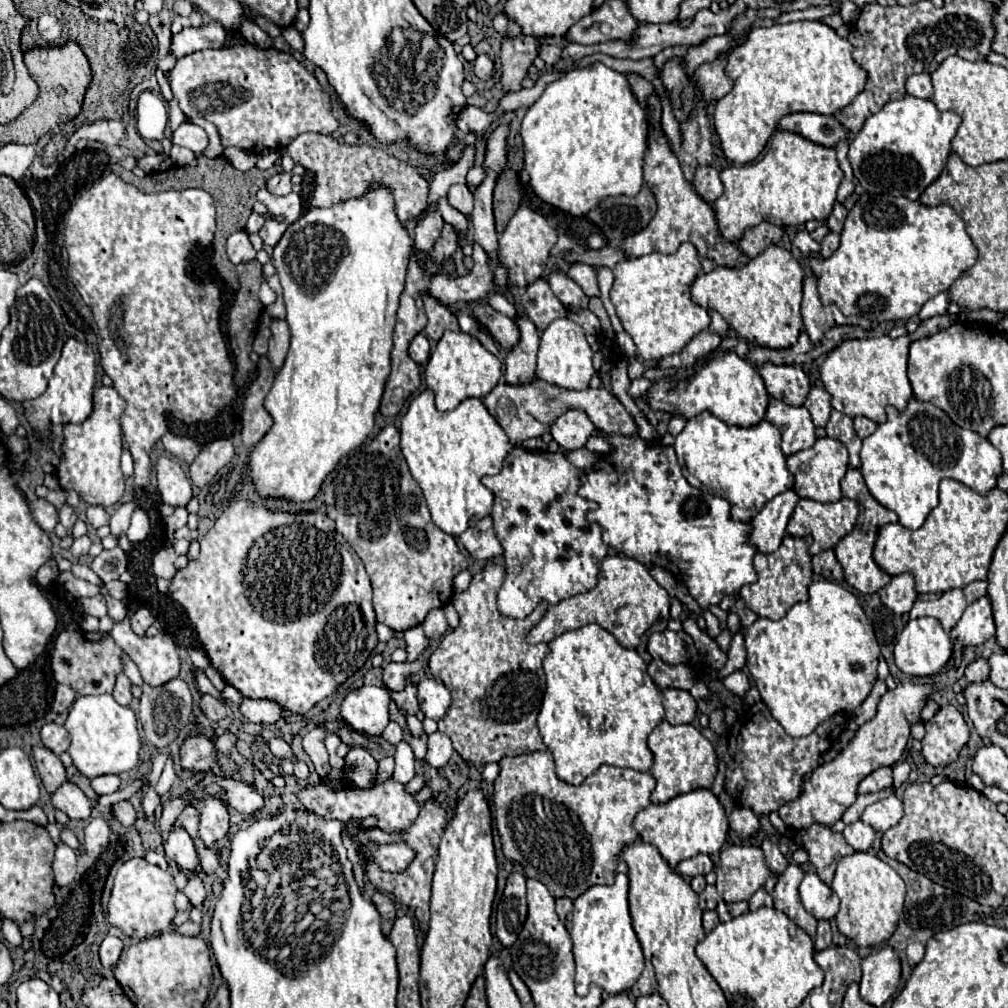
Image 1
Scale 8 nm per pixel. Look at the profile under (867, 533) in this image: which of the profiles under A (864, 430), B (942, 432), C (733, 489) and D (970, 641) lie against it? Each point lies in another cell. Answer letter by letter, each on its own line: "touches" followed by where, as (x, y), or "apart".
A: apart
B: touches (883, 505)
C: apart
D: apart

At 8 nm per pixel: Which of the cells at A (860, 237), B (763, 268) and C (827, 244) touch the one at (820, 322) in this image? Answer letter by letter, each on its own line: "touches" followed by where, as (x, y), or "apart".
A: touches (838, 307)
B: touches (800, 304)
C: apart

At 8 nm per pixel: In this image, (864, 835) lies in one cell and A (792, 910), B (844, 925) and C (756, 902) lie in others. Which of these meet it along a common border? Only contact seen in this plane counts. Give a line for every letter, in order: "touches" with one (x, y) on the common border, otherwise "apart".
A: apart
B: touches (863, 851)
C: apart

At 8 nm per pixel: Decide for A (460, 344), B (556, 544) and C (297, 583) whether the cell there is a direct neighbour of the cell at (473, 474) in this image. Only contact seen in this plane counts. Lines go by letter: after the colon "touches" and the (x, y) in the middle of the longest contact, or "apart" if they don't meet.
A: touches (449, 409)
B: touches (493, 474)
C: apart

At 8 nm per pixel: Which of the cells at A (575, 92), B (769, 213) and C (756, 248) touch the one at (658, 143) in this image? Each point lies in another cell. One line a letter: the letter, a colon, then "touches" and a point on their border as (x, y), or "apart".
A: touches (643, 153)
B: touches (718, 227)
C: touches (742, 250)

